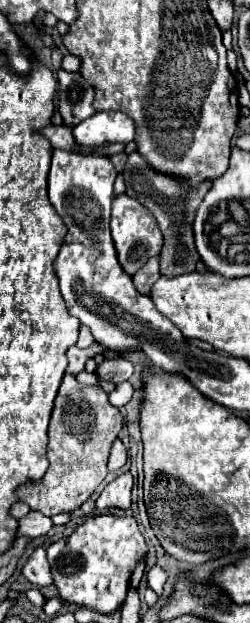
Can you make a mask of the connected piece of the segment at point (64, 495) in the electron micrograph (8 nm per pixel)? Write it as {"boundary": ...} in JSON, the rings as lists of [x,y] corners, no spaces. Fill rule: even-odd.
{"boundary":[[[66,373],[58,389],[48,426],[48,471],[42,481],[18,489],[20,501],[24,501],[32,511],[40,511],[48,517],[58,513],[74,513],[108,475],[106,463],[114,439],[116,407],[108,403],[104,389],[96,385],[80,385],[76,377]]]}

